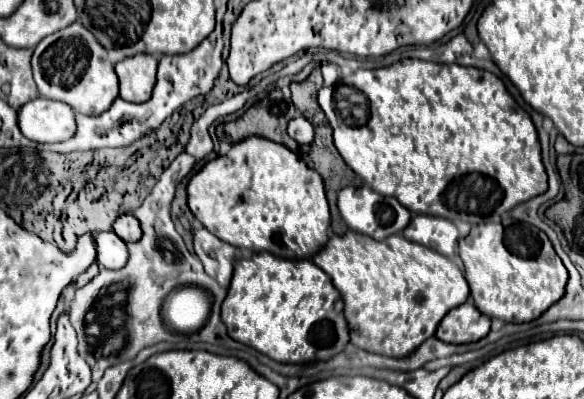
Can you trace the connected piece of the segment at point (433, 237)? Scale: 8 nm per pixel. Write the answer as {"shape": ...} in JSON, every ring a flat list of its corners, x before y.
{"shape":[[415,214,411,218,411,224,403,230,403,236,415,244,427,246,447,258,451,258,457,252,457,240,459,232,455,224,441,216,431,214]]}

